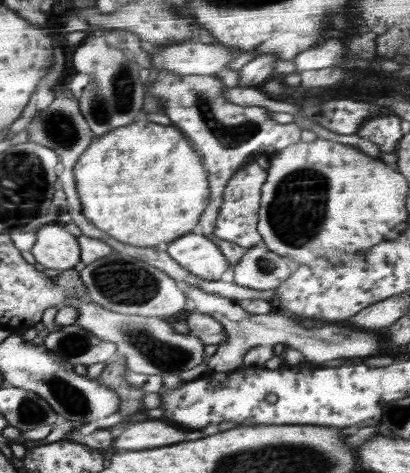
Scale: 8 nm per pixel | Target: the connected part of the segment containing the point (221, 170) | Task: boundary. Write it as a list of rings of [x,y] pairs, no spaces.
[[[159,71],[158,79],[148,83],[147,94],[150,97],[154,97],[161,102],[164,108],[164,112],[168,114],[168,118],[178,126],[181,132],[184,132],[186,138],[194,140],[191,146],[196,149],[200,156],[202,156],[202,164],[208,173],[208,182],[210,189],[210,198],[207,207],[203,210],[200,217],[198,226],[198,232],[208,237],[214,244],[219,246],[219,250],[225,256],[229,268],[233,266],[242,258],[245,253],[245,249],[242,247],[234,246],[230,241],[216,238],[213,235],[213,230],[217,221],[219,208],[223,203],[223,192],[225,191],[226,183],[229,178],[234,176],[234,173],[240,169],[240,166],[244,164],[246,156],[250,156],[252,152],[264,148],[264,146],[270,146],[274,144],[276,150],[282,150],[283,148],[296,145],[301,142],[300,128],[298,126],[290,125],[278,125],[271,119],[271,111],[267,108],[260,108],[259,106],[238,106],[232,104],[227,98],[225,98],[225,90],[228,87],[222,85],[220,79],[217,79],[214,75],[172,75],[170,71]]]

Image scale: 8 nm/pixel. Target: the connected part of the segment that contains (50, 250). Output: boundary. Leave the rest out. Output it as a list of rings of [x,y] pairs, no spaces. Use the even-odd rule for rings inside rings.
[[[49,224],[38,230],[30,252],[38,264],[66,271],[80,262],[80,249],[80,241],[66,232],[63,224]]]

